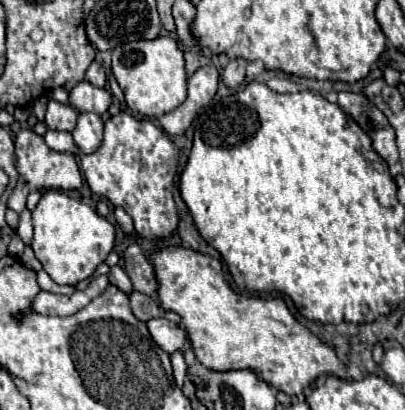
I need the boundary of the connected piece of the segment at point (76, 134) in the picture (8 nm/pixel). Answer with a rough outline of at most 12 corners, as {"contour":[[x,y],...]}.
{"contour":[[79,113],[73,139],[85,153],[103,139],[103,121],[97,113]]}

